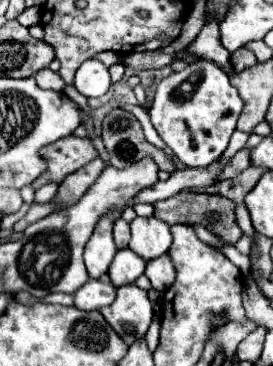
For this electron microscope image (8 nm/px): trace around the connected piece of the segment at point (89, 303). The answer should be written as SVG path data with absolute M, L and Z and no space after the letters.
M88 280L74 294L74 306L78 310L100 310L102 306L112 304L114 296L116 296L116 288L112 284L104 284L100 280Z

